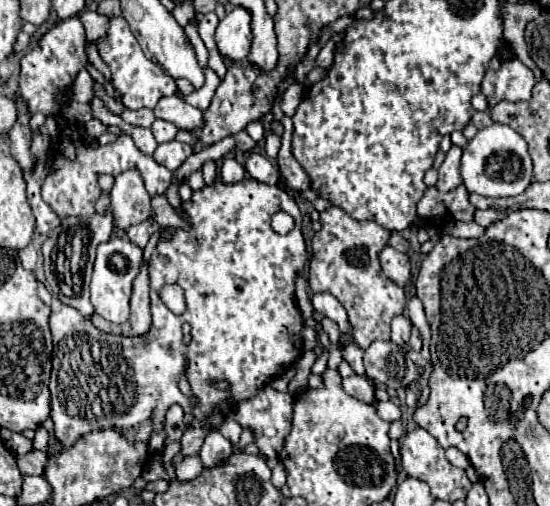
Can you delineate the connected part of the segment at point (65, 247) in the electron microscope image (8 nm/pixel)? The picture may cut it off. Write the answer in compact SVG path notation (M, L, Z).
M107 208L105 214L91 214L91 216L69 216L63 218L61 224L49 234L49 238L43 244L43 256L45 256L45 276L51 286L51 294L61 300L61 304L73 306L83 318L91 318L95 312L89 302L89 280L93 272L95 252L97 246L107 242L113 232L113 214Z

